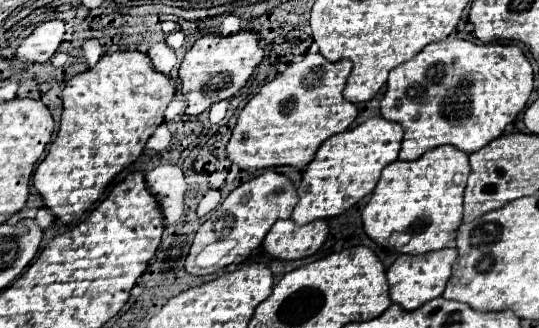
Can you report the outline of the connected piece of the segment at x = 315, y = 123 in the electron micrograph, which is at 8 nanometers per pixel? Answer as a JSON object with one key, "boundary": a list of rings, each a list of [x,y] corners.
{"boundary":[[[312,52],[304,54],[298,62],[288,64],[286,72],[264,84],[242,108],[226,146],[228,160],[246,172],[274,166],[306,170],[320,144],[334,134],[346,132],[356,120],[356,106],[342,96],[350,70],[350,60],[328,62]]]}

